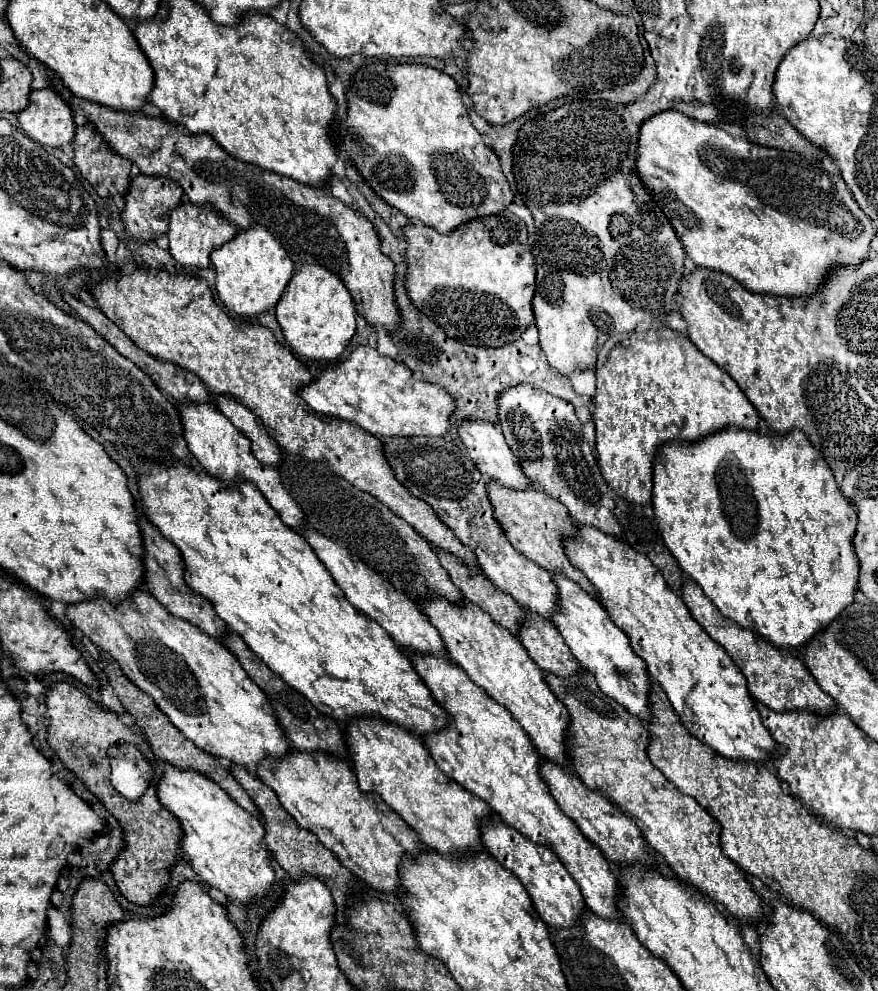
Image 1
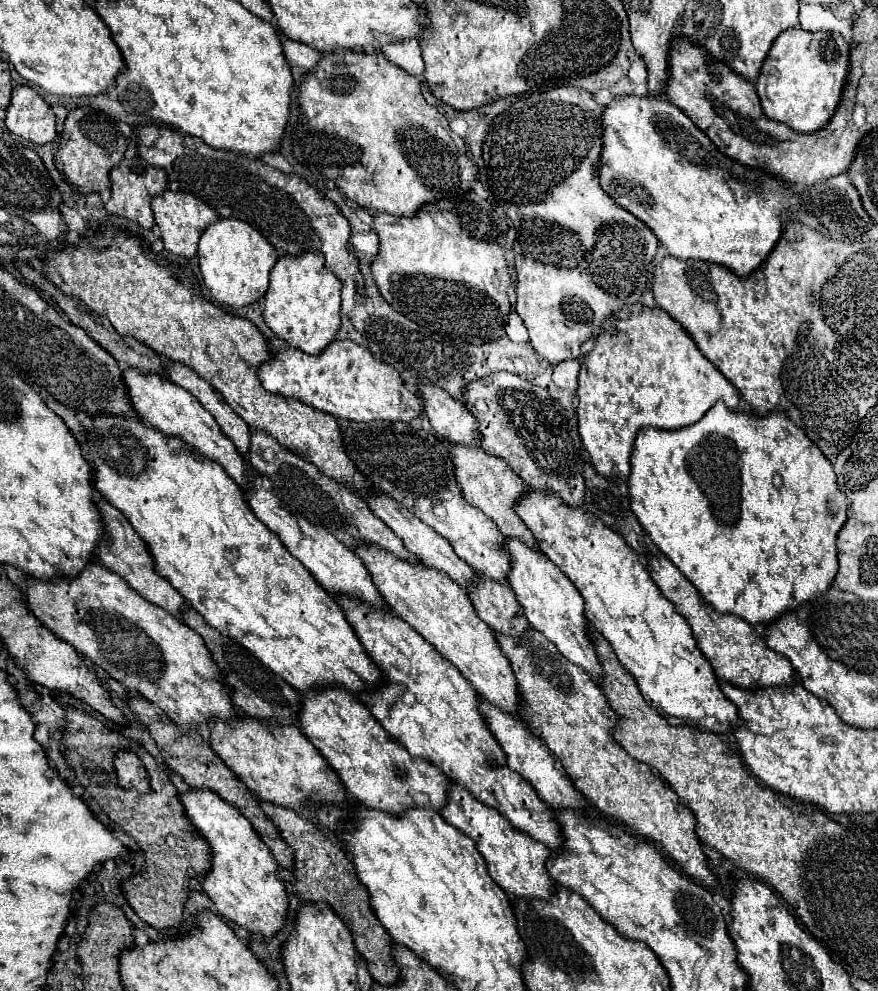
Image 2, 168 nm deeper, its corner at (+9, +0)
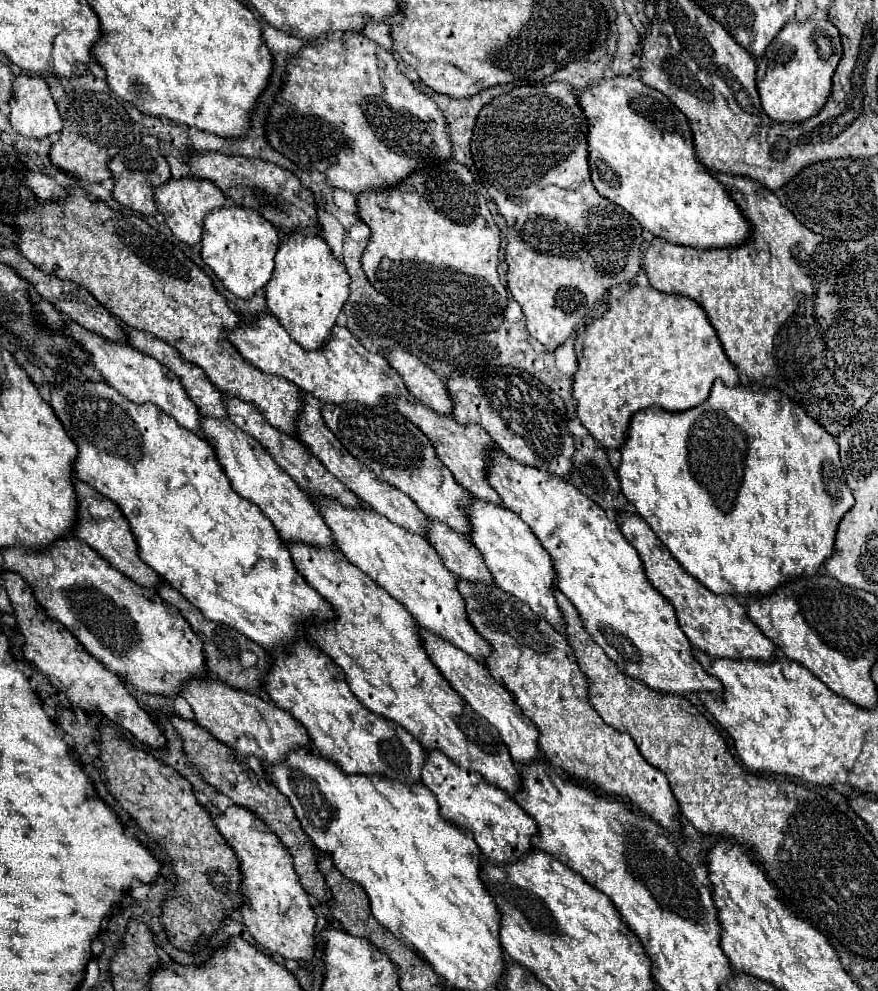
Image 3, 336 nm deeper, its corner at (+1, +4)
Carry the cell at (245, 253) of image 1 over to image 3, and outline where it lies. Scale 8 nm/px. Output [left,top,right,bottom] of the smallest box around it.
[201,205,277,299]

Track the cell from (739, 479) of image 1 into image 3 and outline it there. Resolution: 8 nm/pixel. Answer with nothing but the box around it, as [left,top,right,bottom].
[617,379,855,599]

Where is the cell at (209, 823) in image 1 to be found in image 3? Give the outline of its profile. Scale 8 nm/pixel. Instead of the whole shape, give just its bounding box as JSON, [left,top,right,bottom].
[217,805,317,963]

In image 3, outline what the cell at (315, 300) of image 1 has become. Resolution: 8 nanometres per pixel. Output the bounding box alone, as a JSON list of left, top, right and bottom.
[265,233,349,351]

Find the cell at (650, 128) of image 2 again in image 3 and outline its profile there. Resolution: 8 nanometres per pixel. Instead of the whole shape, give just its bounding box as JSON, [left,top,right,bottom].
[577,75,747,249]

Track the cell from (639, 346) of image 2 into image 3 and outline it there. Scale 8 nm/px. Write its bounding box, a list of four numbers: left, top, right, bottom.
[573,285,739,449]

